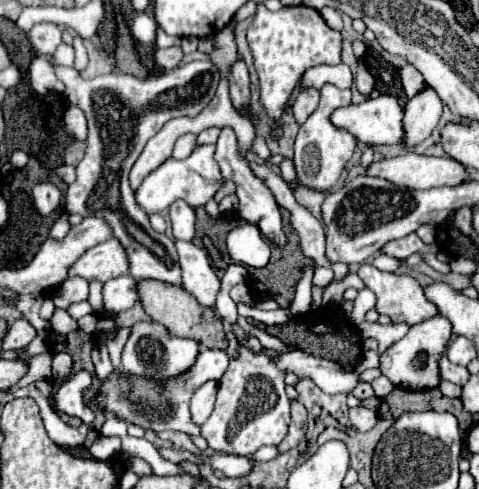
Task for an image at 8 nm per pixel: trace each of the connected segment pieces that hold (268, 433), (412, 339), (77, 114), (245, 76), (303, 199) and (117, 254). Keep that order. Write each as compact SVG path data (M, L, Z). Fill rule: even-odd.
M255 336L239 348L239 358L231 360L227 372L219 380L215 410L201 426L201 436L209 448L225 454L251 456L265 444L279 444L289 426L289 398L285 394L285 372L279 370L267 356L253 350L263 348Z
M433 316L421 324L415 324L409 328L407 336L401 338L397 344L387 348L387 352L381 356L381 372L395 384L407 390L429 390L437 388L441 382L437 360L441 354L445 354L447 344L451 336L451 322L443 316Z
M69 106L65 112L65 128L75 138L87 138L87 118L79 106Z
M241 58L233 64L229 82L231 82L231 100L233 100L235 110L247 108L247 104L249 104L249 100L251 100L249 72L247 72L247 66L245 66L245 62L243 62Z
M298 182L298 188L294 191L297 202L304 206L313 214L313 216L322 222L321 204L323 204L326 194L306 190L306 188Z
M111 238L91 250L87 250L75 266L69 270L69 278L81 276L85 280L101 280L107 282L109 278L121 276L129 272L127 252L123 250L117 238Z

